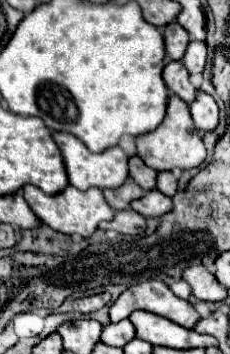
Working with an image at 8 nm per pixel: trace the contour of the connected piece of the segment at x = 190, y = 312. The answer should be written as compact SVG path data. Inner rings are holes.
M157 279L137 283L127 291L123 291L119 299L111 305L109 317L111 321L121 321L129 317L129 313L135 309L151 311L187 329L191 329L199 321L199 313L193 309L193 305L173 295L173 291L163 281L157 281Z

